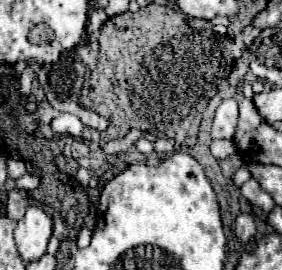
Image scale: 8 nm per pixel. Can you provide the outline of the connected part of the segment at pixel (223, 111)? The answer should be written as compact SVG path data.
M226 99L216 111L212 123L212 139L232 139L238 121L238 103L236 99Z

